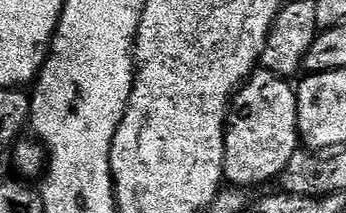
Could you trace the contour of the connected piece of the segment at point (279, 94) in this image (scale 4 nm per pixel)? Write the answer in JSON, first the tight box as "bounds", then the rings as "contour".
{"bounds":[225,70,299,190],"contour":[[[264,70],[254,71],[253,75],[233,93],[227,115],[225,117],[225,179],[226,185],[232,186],[237,190],[250,190],[249,188],[257,188],[260,184],[265,184],[268,180],[276,181],[280,177],[282,170],[287,166],[287,162],[291,162],[291,154],[295,154],[299,147],[299,137],[297,134],[297,94],[294,85],[290,83],[284,76],[276,76]]]}

